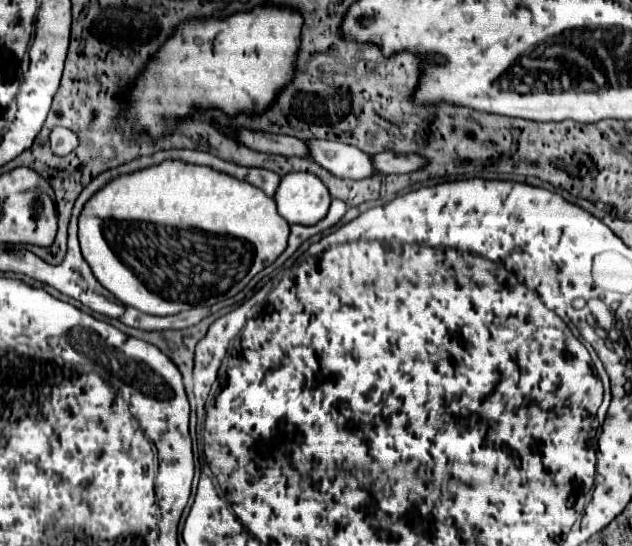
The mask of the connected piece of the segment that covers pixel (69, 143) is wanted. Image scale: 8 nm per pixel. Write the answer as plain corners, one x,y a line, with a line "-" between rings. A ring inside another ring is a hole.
55,127
51,131
51,149
55,155
69,155
79,145
79,137
65,127

